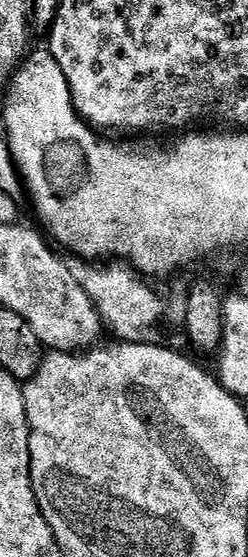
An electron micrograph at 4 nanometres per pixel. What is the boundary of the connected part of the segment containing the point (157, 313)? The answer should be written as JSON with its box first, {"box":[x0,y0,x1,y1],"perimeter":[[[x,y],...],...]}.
{"box":[67,258,168,344],"perimeter":[[[79,258],[67,261],[78,286],[90,294],[90,302],[104,319],[104,327],[125,344],[160,344],[160,331],[168,316],[168,304],[151,288],[149,281],[128,262],[89,262]]]}

